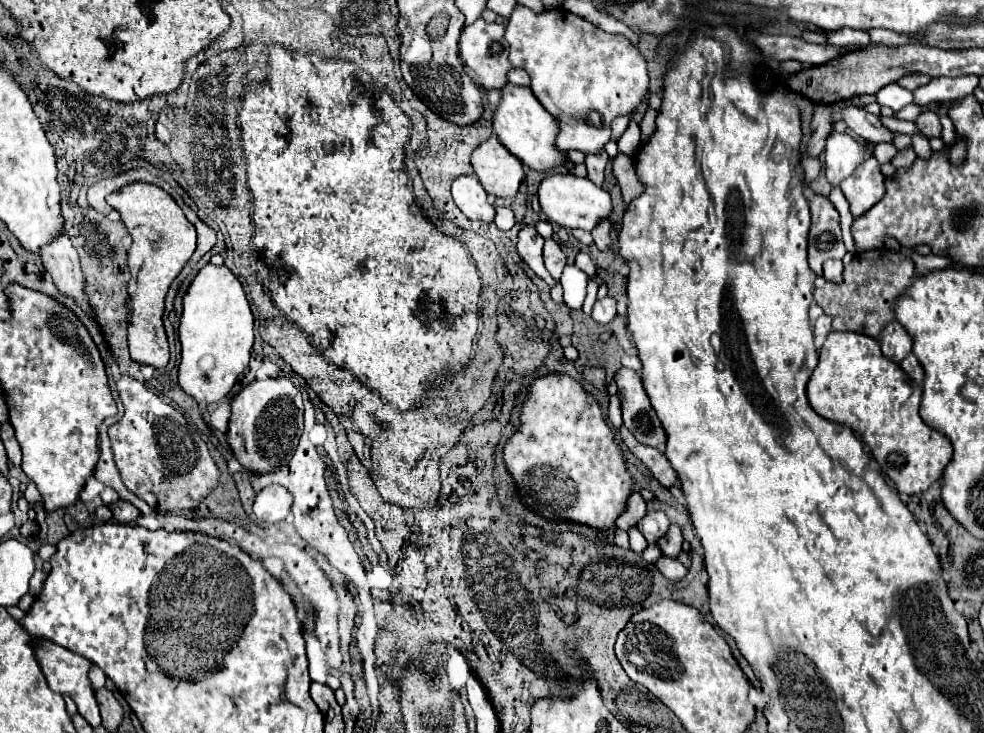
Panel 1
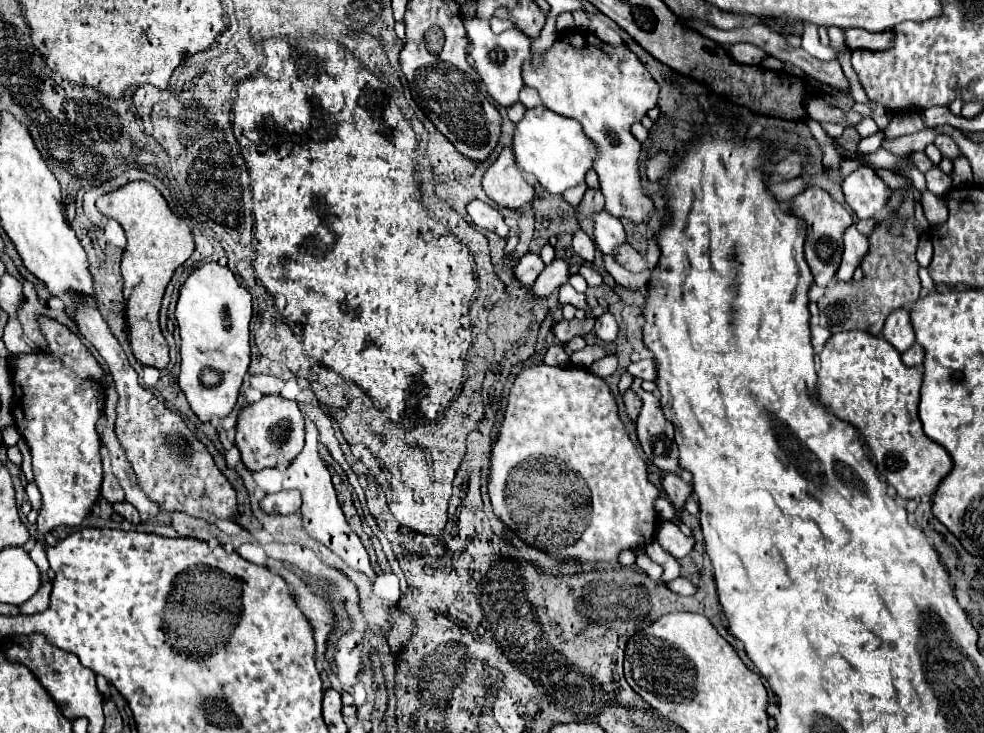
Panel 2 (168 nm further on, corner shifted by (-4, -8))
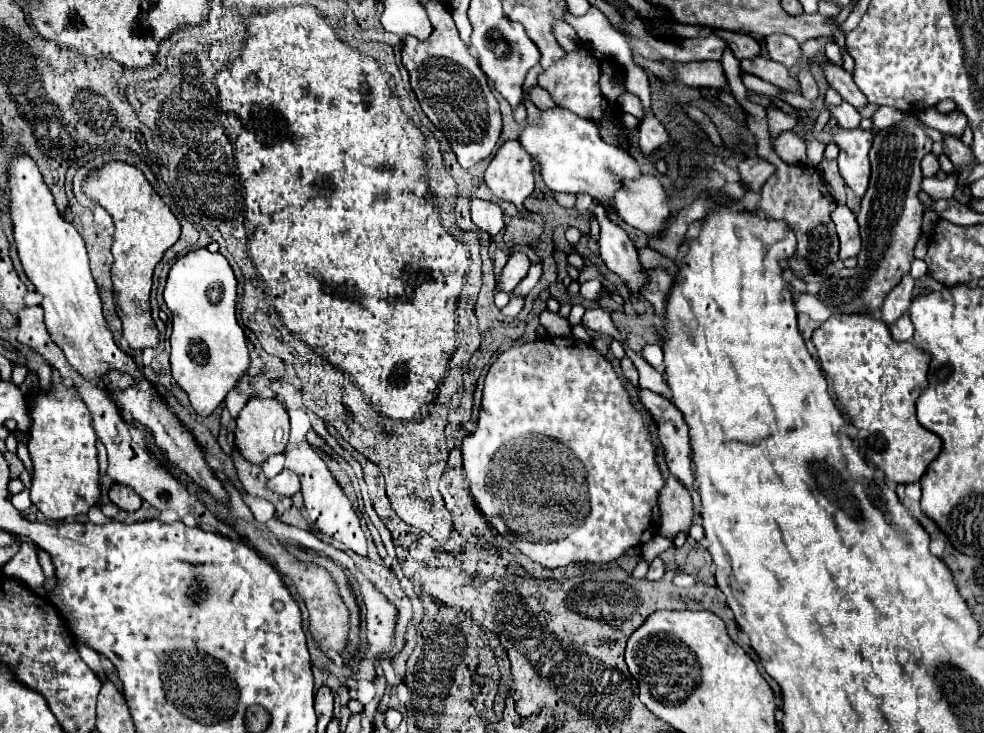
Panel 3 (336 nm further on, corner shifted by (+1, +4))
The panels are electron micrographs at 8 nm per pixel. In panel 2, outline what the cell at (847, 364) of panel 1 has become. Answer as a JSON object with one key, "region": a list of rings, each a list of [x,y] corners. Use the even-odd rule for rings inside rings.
{"region":[[[861,330],[833,334],[819,358],[817,394],[821,402],[829,406],[829,412],[853,424],[865,436],[877,472],[905,500],[931,496],[951,472],[953,460],[943,446],[925,436],[917,416],[923,368],[905,366],[901,354],[885,338]]]}

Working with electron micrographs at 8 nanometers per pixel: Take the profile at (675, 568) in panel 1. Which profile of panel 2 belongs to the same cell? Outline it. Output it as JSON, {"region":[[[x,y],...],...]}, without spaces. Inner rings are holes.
{"region":[[[683,576],[675,578],[675,580],[673,580],[673,582],[669,582],[667,586],[669,586],[673,592],[681,594],[681,596],[691,596],[691,594],[695,592],[695,586],[691,584],[691,580],[689,580],[689,578],[683,578]]]}

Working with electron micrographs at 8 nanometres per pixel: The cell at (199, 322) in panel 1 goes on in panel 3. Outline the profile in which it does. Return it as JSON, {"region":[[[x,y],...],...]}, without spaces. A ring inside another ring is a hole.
{"region":[[[200,248],[178,258],[168,272],[168,282],[164,288],[164,302],[172,314],[172,336],[170,336],[172,376],[176,384],[188,394],[192,408],[200,416],[208,416],[224,402],[228,390],[234,388],[236,380],[246,372],[250,364],[246,336],[236,318],[238,280],[226,256],[222,256],[220,252],[212,254],[208,248]]]}

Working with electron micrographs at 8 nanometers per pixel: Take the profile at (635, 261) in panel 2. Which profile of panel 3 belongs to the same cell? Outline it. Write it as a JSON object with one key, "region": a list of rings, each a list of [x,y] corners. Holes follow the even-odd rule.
{"region":[[[648,246],[638,250],[638,258],[640,258],[640,264],[642,264],[644,268],[666,268],[666,270],[670,270],[672,276],[678,272],[678,266],[676,266],[674,260],[668,260],[666,256],[658,254],[656,250],[652,250],[652,248],[648,248]]]}

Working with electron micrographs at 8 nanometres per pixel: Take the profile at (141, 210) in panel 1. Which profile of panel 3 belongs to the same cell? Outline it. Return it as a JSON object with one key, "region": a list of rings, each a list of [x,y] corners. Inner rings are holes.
{"region":[[[110,162],[94,170],[82,184],[84,194],[98,202],[114,220],[114,246],[112,246],[112,282],[116,312],[122,320],[124,340],[132,350],[146,350],[158,346],[158,328],[150,314],[150,288],[152,272],[162,260],[164,252],[180,238],[180,222],[164,200],[154,192],[142,170],[124,162]]]}

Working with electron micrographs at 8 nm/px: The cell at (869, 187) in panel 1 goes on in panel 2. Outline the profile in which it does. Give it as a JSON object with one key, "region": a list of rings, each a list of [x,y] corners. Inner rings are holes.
{"region":[[[859,166],[843,180],[843,192],[859,218],[873,218],[885,206],[889,188],[869,166]]]}

